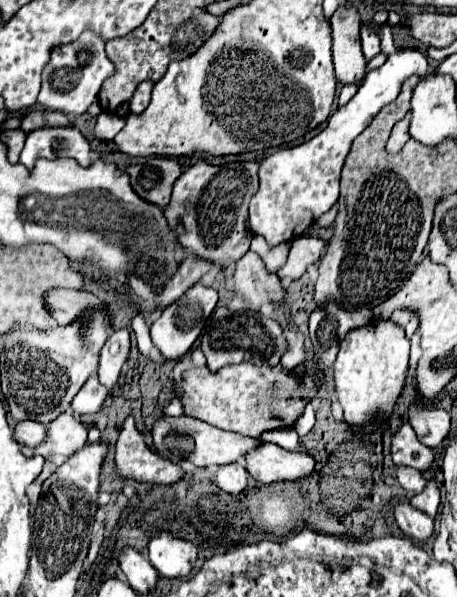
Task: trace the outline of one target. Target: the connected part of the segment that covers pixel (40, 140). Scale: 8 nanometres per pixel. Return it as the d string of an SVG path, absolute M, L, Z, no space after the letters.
M56 127L56 129L36 129L26 137L26 145L20 153L20 163L26 165L26 169L34 167L36 159L62 159L62 157L70 157L76 159L82 167L92 165L96 159L96 153L90 149L90 143L86 141L86 137L76 129L76 127Z

